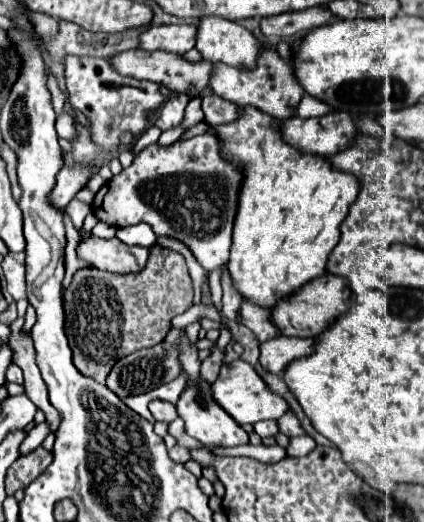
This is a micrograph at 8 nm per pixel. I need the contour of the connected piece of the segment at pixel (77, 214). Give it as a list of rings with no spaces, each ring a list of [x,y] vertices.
[[[71,200],[67,206],[65,206],[65,212],[69,216],[69,220],[73,222],[73,226],[81,232],[83,238],[92,236],[91,233],[83,232],[83,220],[87,214],[91,214],[91,206],[79,202],[79,200]]]

